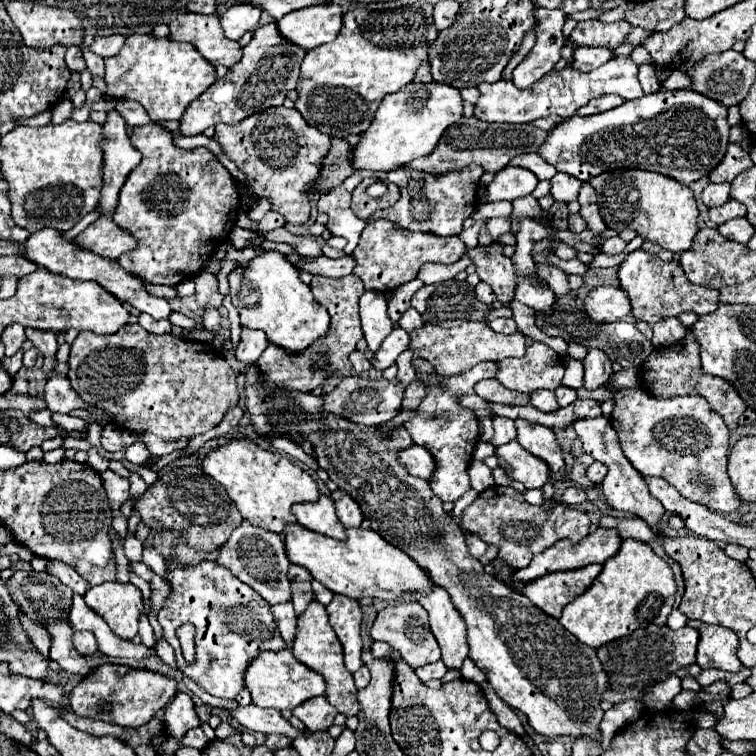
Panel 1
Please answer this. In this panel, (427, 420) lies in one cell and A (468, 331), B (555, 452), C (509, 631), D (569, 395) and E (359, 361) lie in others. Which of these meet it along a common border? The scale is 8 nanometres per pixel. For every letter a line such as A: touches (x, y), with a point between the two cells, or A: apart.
A: touches (471, 367)
B: apart
C: touches (434, 493)
D: apart
E: apart

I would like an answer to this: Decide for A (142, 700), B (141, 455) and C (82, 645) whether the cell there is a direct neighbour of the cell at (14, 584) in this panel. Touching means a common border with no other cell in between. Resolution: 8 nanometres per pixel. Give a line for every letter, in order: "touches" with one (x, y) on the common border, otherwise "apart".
A: touches (89, 674)
B: apart
C: touches (74, 647)

